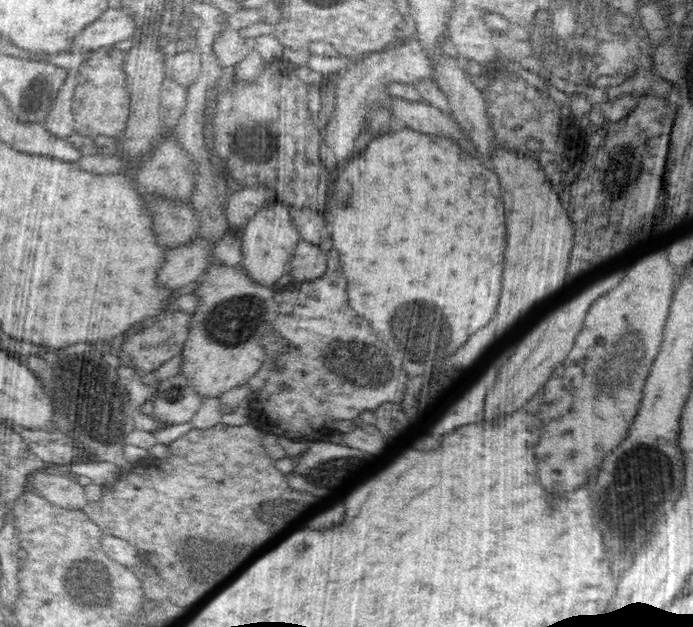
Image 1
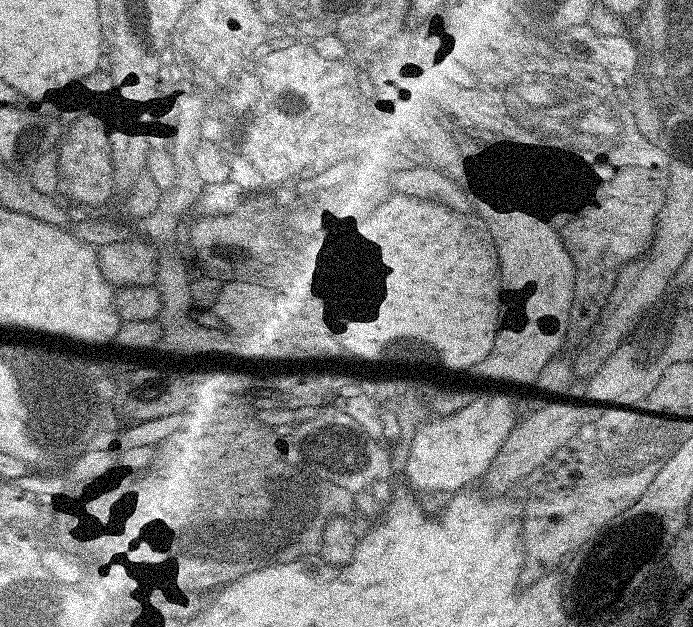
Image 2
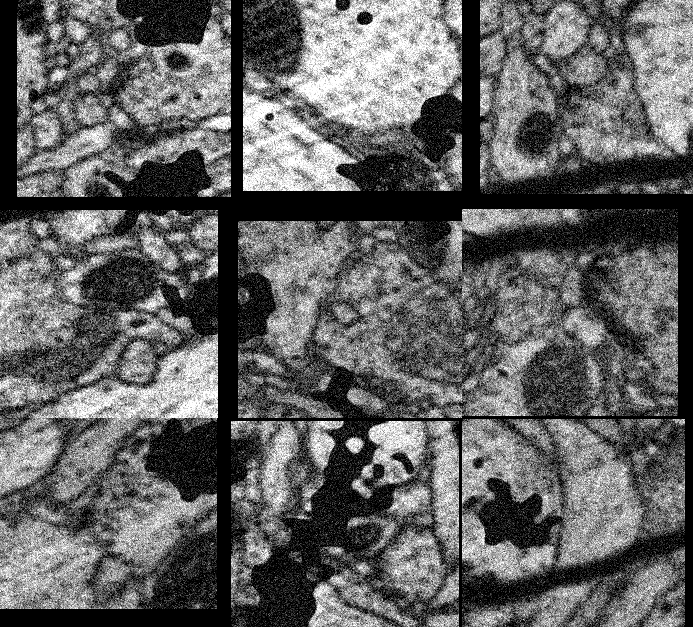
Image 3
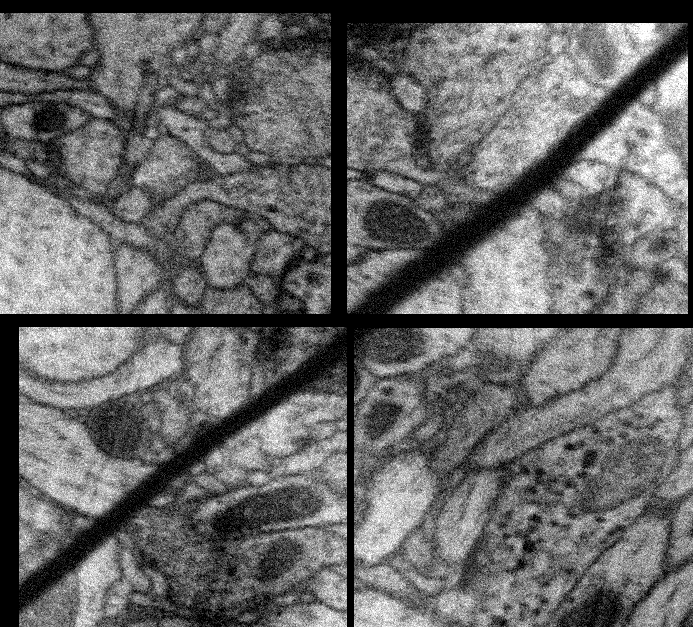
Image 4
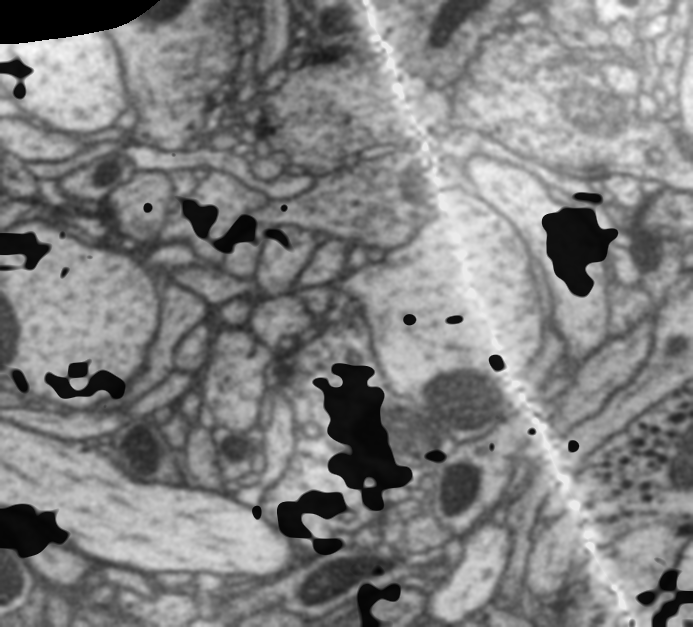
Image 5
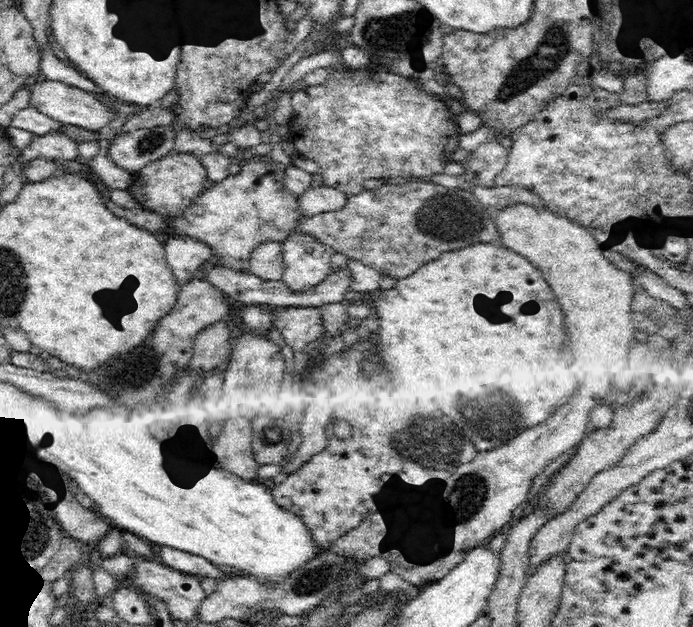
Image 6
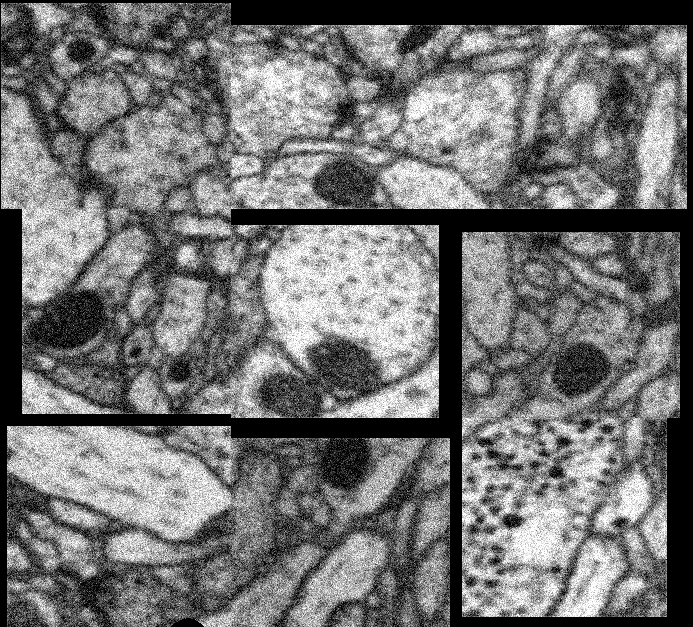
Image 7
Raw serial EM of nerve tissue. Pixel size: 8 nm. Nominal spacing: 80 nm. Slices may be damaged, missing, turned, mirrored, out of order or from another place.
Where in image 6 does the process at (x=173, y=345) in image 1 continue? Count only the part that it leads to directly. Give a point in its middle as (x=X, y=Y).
(x=233, y=449)

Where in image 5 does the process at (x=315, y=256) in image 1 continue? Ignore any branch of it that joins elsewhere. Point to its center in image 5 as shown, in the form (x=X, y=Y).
(x=274, y=319)

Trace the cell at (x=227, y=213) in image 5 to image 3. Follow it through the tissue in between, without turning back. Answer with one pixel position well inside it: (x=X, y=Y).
(x=48, y=128)

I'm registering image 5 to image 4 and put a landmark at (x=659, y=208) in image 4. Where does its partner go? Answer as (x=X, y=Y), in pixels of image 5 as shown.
(x=689, y=211)

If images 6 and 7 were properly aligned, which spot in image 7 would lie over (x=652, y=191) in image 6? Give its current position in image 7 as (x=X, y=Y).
(x=544, y=136)

